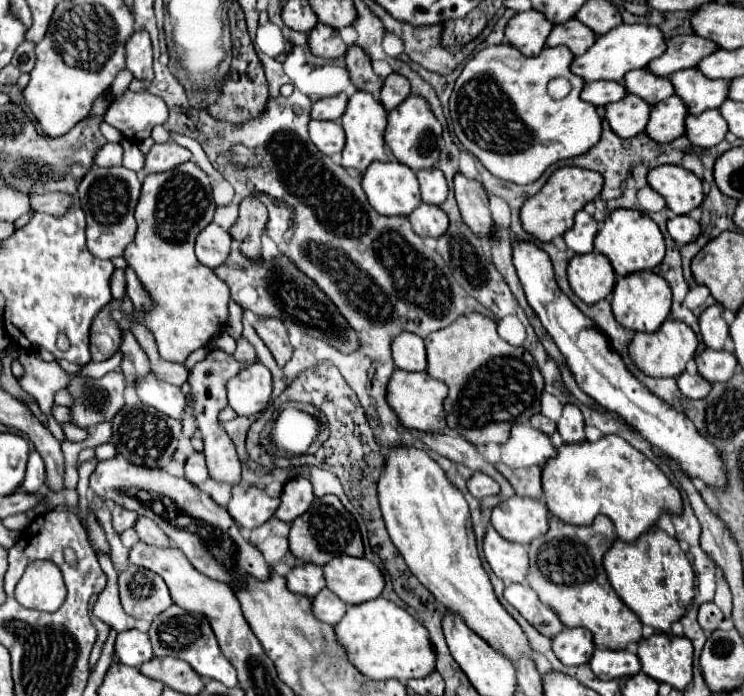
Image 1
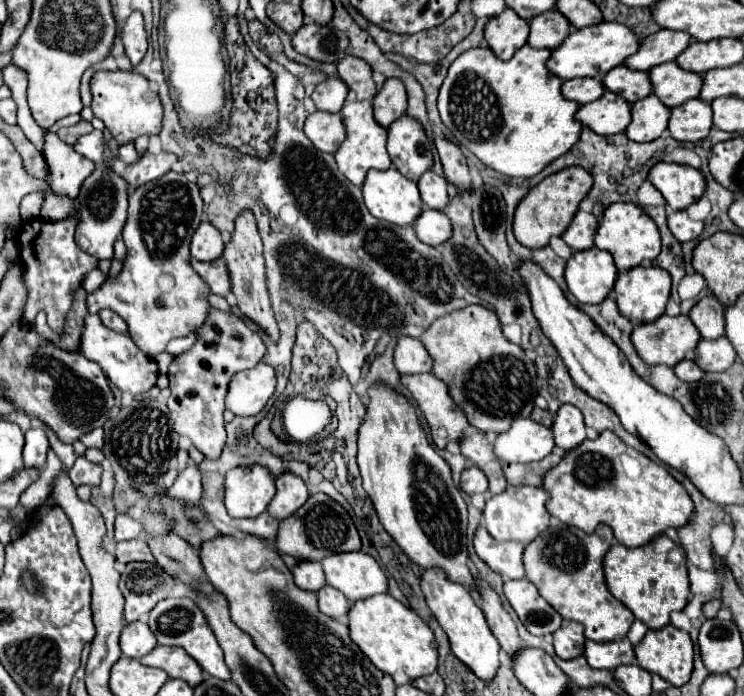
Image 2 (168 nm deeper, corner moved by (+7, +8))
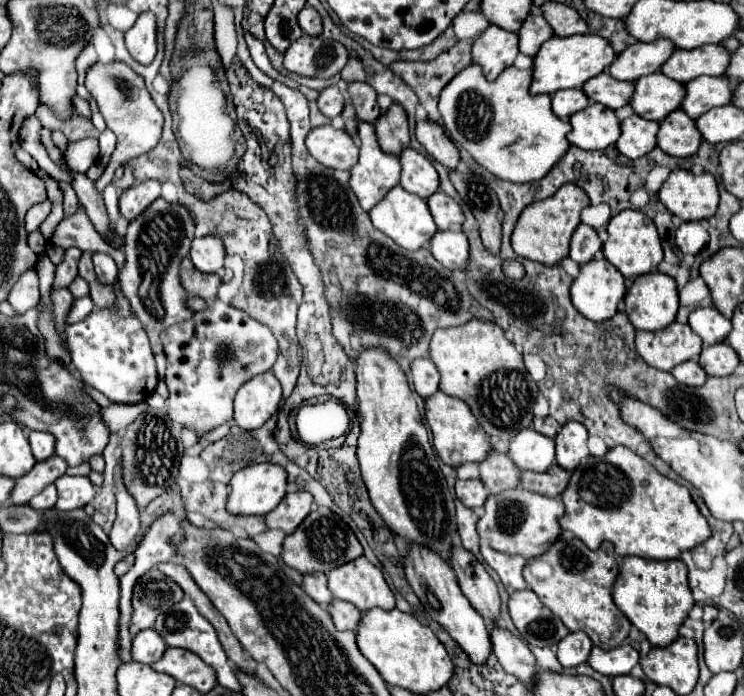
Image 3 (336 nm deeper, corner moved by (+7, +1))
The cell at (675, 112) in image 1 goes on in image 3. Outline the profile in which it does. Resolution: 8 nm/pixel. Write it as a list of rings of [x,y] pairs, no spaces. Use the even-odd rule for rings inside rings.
[[[632,115],[620,123],[620,139],[616,141],[616,149],[628,159],[638,159],[656,147],[656,133],[660,123],[640,119]]]

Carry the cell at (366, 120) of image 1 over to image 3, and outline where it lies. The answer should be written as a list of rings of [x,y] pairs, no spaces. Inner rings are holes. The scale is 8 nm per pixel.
[[[360,121],[358,137],[360,159],[350,171],[350,185],[362,209],[370,211],[374,203],[380,203],[380,199],[400,183],[400,161],[394,155],[384,155],[376,141],[372,123]]]

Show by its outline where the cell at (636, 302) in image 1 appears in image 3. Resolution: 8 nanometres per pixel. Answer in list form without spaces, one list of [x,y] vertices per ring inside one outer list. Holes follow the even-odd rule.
[[[660,271],[640,275],[628,287],[624,303],[626,303],[626,313],[628,313],[628,317],[630,317],[630,321],[636,329],[658,331],[658,329],[668,327],[676,319],[676,313],[678,313],[678,285],[670,275],[664,275]]]

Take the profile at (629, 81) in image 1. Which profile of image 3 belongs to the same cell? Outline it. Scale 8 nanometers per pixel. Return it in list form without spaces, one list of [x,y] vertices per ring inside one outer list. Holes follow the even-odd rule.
[[[600,73],[592,79],[588,79],[588,83],[584,83],[586,97],[592,103],[602,103],[610,109],[618,109],[628,105],[628,99],[634,93],[634,83],[630,81],[616,81],[610,73]]]

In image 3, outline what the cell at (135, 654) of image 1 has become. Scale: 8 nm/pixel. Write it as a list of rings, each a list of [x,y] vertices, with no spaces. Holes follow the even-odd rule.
[[[144,629],[132,641],[132,659],[150,665],[156,663],[166,649],[168,645],[164,645],[164,639],[160,639],[160,635],[156,635],[154,629]]]

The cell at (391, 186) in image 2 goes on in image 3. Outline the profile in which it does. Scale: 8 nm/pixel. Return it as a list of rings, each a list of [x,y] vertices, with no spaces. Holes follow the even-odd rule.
[[[400,185],[390,189],[388,195],[370,211],[370,219],[372,219],[376,229],[380,229],[396,245],[400,245],[400,247],[404,247],[408,251],[418,251],[422,247],[428,247],[432,235],[438,231],[430,211],[428,211],[426,201],[420,199],[418,195],[412,195],[412,193],[404,191]]]

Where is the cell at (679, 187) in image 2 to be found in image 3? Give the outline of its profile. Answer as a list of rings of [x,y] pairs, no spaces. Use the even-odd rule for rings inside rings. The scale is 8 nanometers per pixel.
[[[674,169],[664,181],[658,199],[682,221],[710,219],[718,209],[718,183],[712,173],[694,175],[686,169]]]

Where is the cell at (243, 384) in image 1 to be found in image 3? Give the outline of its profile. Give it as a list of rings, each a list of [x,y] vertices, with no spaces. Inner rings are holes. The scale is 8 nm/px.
[[[268,371],[246,381],[234,399],[234,421],[242,429],[262,427],[282,401],[280,381]]]

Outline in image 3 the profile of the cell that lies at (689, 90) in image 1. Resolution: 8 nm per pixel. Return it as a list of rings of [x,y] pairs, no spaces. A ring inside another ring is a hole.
[[[652,73],[634,83],[634,95],[628,105],[644,119],[662,121],[668,113],[680,107],[684,91],[684,85],[674,79],[668,79],[662,73]]]

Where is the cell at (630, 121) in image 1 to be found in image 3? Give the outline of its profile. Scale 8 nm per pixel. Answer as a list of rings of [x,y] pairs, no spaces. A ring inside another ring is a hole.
[[[600,103],[588,105],[586,109],[574,113],[570,117],[570,125],[572,125],[572,131],[568,133],[570,145],[576,145],[584,151],[606,149],[620,137],[620,121],[616,119],[612,109]]]

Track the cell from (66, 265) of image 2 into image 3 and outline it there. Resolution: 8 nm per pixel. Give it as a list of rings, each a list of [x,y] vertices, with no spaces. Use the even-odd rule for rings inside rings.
[[[72,247],[72,249],[66,249],[66,257],[64,261],[56,267],[56,279],[54,279],[54,285],[56,287],[68,287],[74,277],[78,275],[78,259],[80,259],[82,251]]]

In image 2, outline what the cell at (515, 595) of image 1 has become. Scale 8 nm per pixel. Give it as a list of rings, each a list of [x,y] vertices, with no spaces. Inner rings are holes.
[[[520,578],[504,582],[504,596],[530,634],[544,636],[560,628],[562,616],[550,608],[530,580]]]

